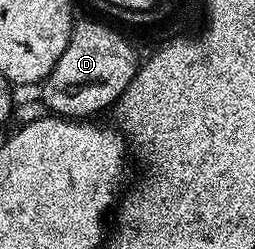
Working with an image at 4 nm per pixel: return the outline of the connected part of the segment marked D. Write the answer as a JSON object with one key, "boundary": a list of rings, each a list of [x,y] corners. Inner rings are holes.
{"boundary":[[[77,19],[72,25],[72,33],[66,42],[66,50],[62,50],[62,58],[54,62],[54,70],[39,85],[38,96],[43,100],[44,107],[49,113],[61,118],[92,118],[95,112],[100,112],[103,108],[111,109],[115,105],[117,98],[130,86],[138,67],[136,52],[115,32],[112,28],[107,28],[104,24],[99,24],[96,20]]]}

